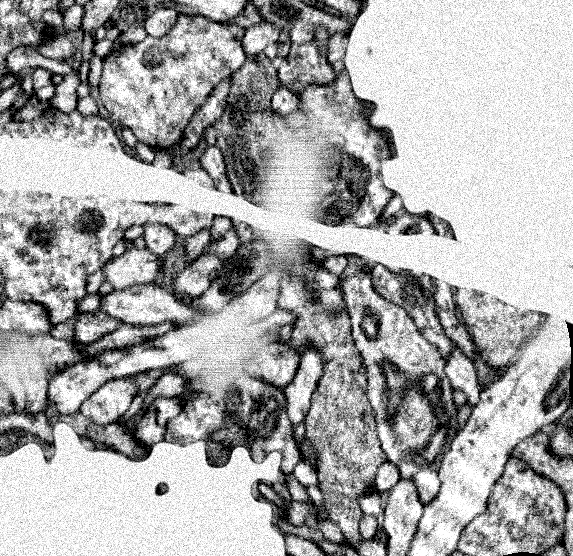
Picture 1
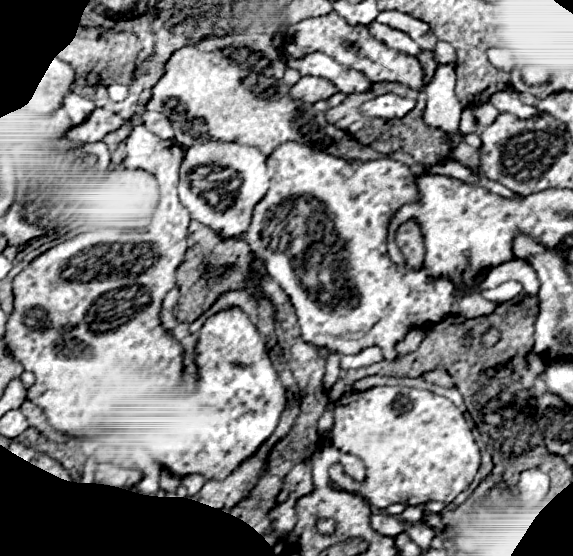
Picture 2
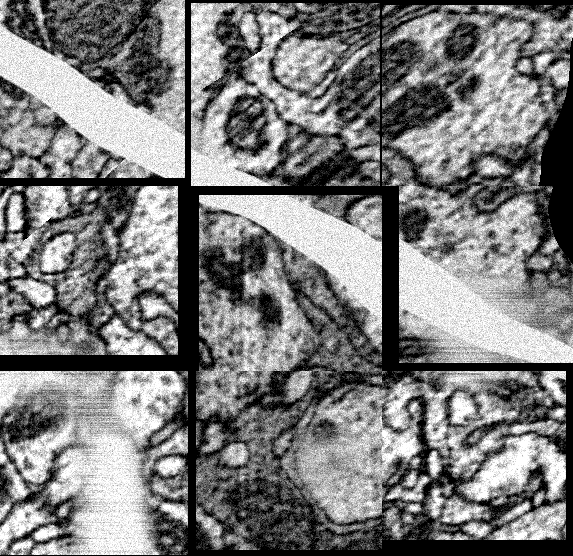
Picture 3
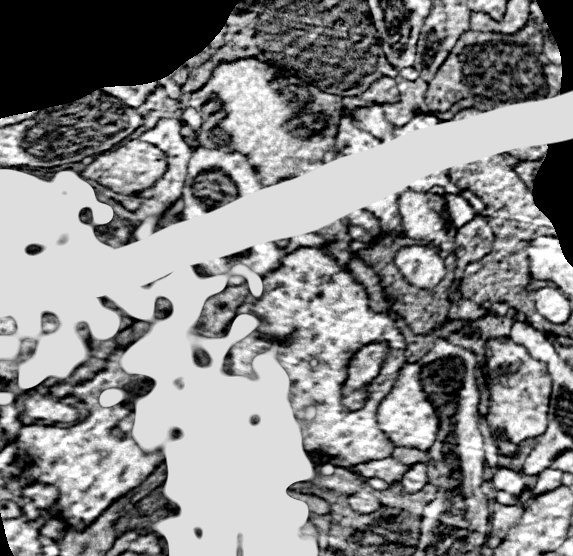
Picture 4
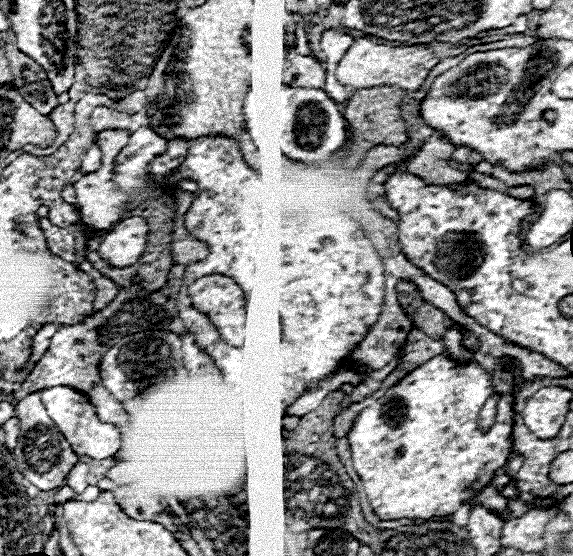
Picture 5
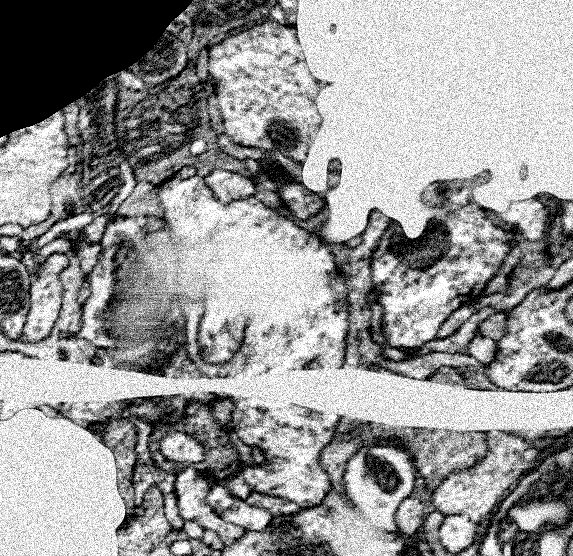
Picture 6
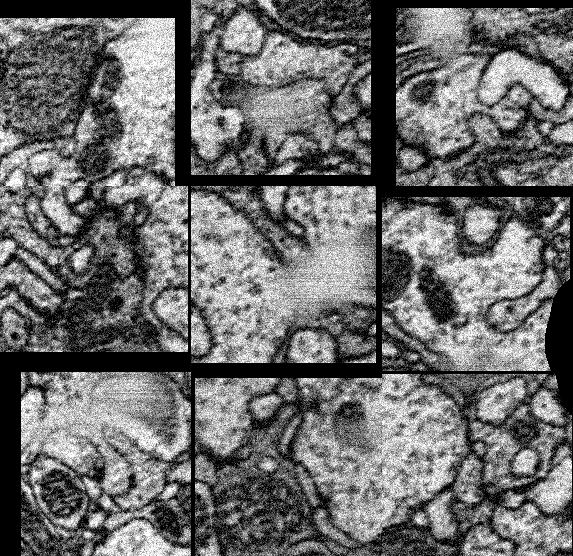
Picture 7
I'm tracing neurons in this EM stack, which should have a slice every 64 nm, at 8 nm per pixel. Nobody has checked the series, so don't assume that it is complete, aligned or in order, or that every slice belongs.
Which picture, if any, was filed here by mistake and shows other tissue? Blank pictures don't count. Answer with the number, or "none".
1

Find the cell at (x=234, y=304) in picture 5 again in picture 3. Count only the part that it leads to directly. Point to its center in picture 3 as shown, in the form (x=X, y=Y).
(x=152, y=306)

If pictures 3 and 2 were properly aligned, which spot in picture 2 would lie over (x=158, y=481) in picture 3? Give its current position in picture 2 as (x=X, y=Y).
(x=521, y=288)

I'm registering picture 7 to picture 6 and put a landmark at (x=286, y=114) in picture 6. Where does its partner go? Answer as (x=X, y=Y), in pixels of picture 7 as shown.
(x=368, y=444)

